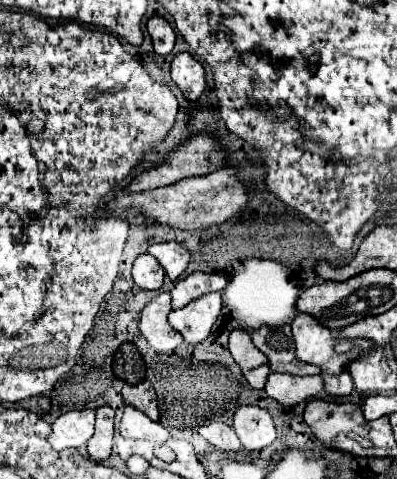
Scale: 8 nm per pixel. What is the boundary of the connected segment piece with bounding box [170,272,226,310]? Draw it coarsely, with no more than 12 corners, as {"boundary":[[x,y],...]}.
{"boundary":[[192,272],[170,290],[172,310],[220,292],[226,278]]}

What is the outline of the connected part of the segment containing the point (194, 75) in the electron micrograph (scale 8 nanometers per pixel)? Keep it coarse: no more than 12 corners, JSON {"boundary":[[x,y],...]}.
{"boundary":[[188,52],[172,60],[172,82],[188,102],[206,88],[204,68]]}

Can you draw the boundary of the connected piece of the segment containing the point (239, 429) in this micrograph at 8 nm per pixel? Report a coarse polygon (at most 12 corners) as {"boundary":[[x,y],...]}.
{"boundary":[[240,406],[234,430],[244,450],[276,440],[272,416],[258,406]]}

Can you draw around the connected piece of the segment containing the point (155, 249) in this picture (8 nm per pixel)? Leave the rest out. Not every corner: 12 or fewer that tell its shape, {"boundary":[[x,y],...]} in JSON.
{"boundary":[[178,242],[150,244],[150,252],[176,280],[190,254]]}

